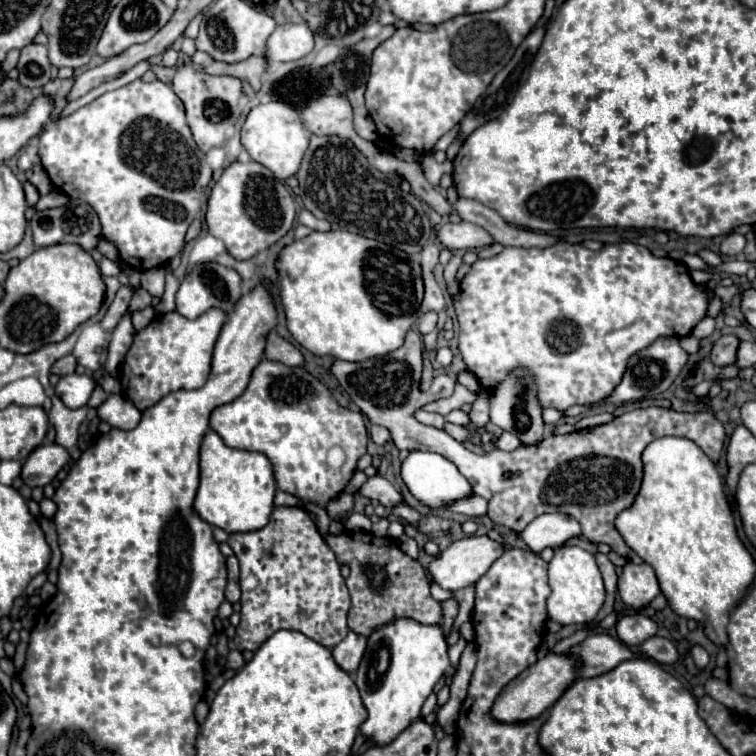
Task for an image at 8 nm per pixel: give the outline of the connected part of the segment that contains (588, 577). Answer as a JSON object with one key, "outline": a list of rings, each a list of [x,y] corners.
{"outline":[[[560,546],[560,548],[556,548],[556,554],[548,564],[548,576],[550,576],[550,588],[552,588],[552,594],[548,596],[548,616],[550,616],[550,620],[554,620],[558,624],[584,624],[584,622],[590,622],[590,620],[596,618],[596,614],[604,606],[606,588],[604,588],[602,574],[600,574],[598,564],[596,564],[592,554],[588,554],[586,550],[582,550],[578,546]]]}

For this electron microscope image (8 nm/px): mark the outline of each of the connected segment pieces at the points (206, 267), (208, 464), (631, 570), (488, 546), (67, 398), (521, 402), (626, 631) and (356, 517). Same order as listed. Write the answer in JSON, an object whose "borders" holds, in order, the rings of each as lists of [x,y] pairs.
{"borders":[[[[210,262],[210,264],[200,264],[196,268],[192,268],[192,272],[182,280],[178,292],[176,292],[176,312],[182,314],[188,320],[198,318],[200,314],[204,314],[210,308],[218,308],[224,314],[230,314],[234,310],[234,306],[238,304],[238,300],[242,298],[242,278],[240,274],[236,274],[236,270]]],[[[214,430],[206,432],[200,448],[200,486],[194,498],[194,510],[204,522],[222,528],[228,534],[260,530],[270,522],[274,494],[274,468],[264,454],[230,448]]],[[[626,564],[622,576],[618,578],[618,592],[624,604],[638,610],[642,606],[648,606],[654,596],[660,594],[658,578],[654,576],[654,570],[648,564]]],[[[468,536],[468,538],[452,542],[444,552],[440,552],[432,560],[428,570],[432,574],[432,580],[438,582],[444,590],[464,590],[464,588],[476,584],[478,578],[488,572],[492,562],[504,554],[504,550],[506,550],[506,544],[496,542],[488,536]]],[[[66,374],[58,380],[54,386],[56,396],[68,406],[68,408],[80,408],[88,402],[94,388],[94,380],[88,374]]],[[[514,368],[506,374],[506,378],[494,388],[490,396],[490,420],[502,430],[514,432],[524,444],[536,444],[544,438],[544,422],[542,422],[542,406],[538,400],[538,386],[528,368]]],[[[632,614],[632,616],[622,616],[618,620],[616,632],[624,644],[640,646],[640,642],[644,642],[656,634],[656,624],[652,618],[648,618],[644,614]]],[[[351,512],[345,519],[345,527],[349,532],[370,532],[372,522],[365,514]]]]}

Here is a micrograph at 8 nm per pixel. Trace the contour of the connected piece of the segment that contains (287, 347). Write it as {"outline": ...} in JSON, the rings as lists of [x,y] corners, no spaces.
{"outline":[[[274,330],[266,338],[266,348],[264,348],[264,358],[272,362],[282,362],[286,366],[300,366],[302,364],[302,354],[296,352],[296,348],[280,338]]]}

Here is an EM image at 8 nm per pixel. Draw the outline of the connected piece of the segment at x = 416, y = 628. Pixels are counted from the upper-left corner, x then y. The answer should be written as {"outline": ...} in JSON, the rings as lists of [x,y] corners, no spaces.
{"outline":[[[402,618],[374,632],[368,638],[368,648],[354,674],[354,682],[368,712],[366,722],[360,726],[362,736],[376,746],[390,744],[402,730],[420,718],[424,700],[448,666],[448,644],[440,626],[424,626]]]}

